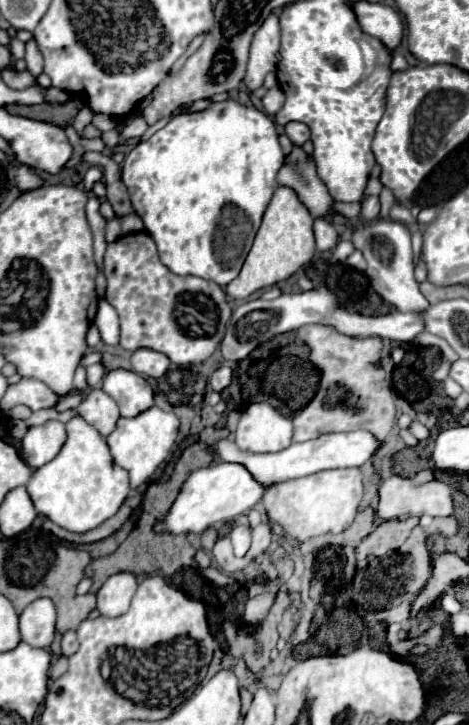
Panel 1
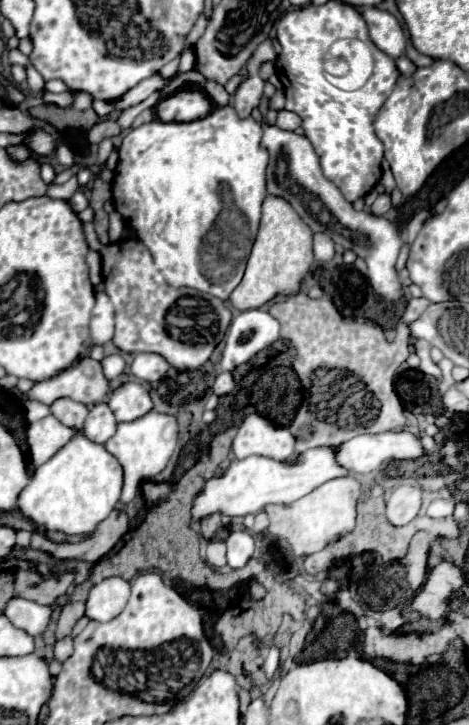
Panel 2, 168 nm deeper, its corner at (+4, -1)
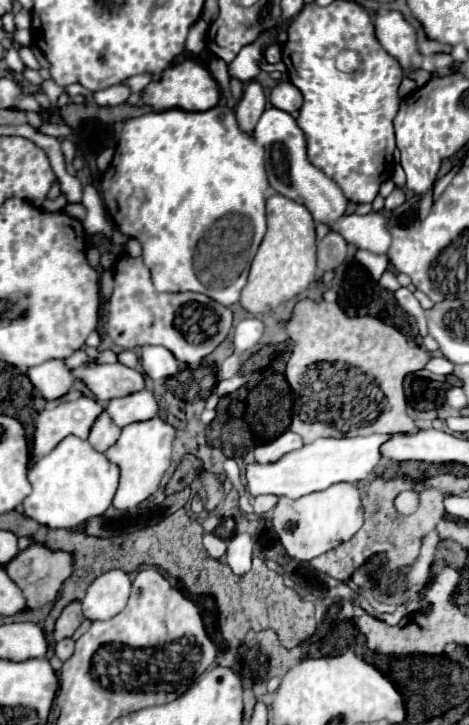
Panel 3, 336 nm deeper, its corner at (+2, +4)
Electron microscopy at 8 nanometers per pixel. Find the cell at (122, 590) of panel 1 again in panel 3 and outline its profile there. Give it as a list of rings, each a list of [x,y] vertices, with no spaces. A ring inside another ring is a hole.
[[[113,569],[97,577],[89,589],[83,603],[83,615],[91,621],[111,619],[125,609],[131,591],[131,579],[125,571]]]

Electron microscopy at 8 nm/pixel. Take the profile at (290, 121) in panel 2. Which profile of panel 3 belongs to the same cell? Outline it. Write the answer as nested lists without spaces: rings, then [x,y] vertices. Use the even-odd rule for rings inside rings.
[[[287,81],[279,83],[273,91],[271,91],[271,103],[273,107],[281,109],[281,111],[287,111],[287,113],[295,113],[301,109],[303,105],[303,97],[301,93]]]

